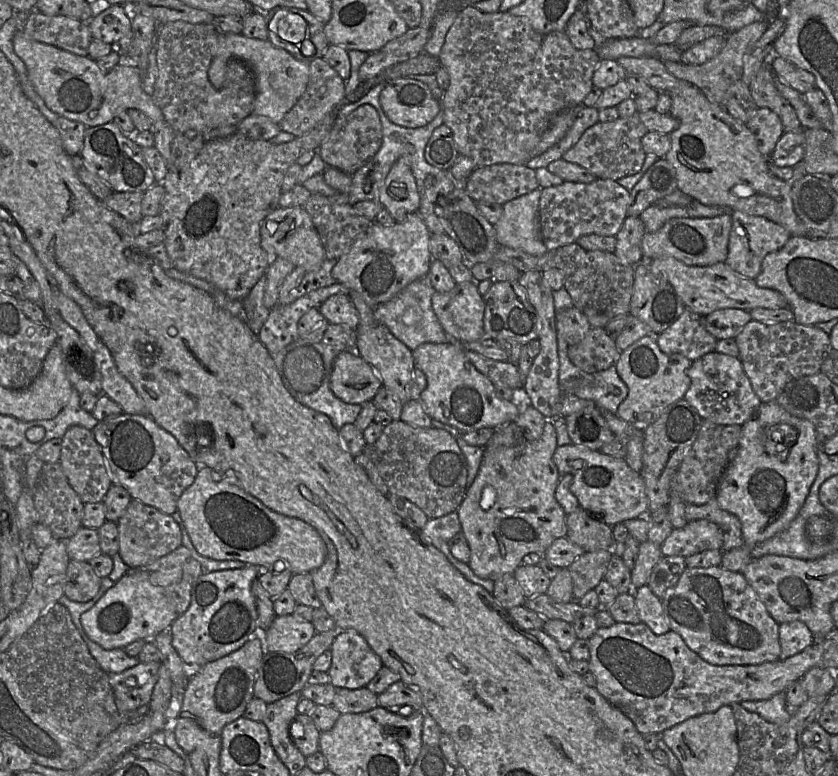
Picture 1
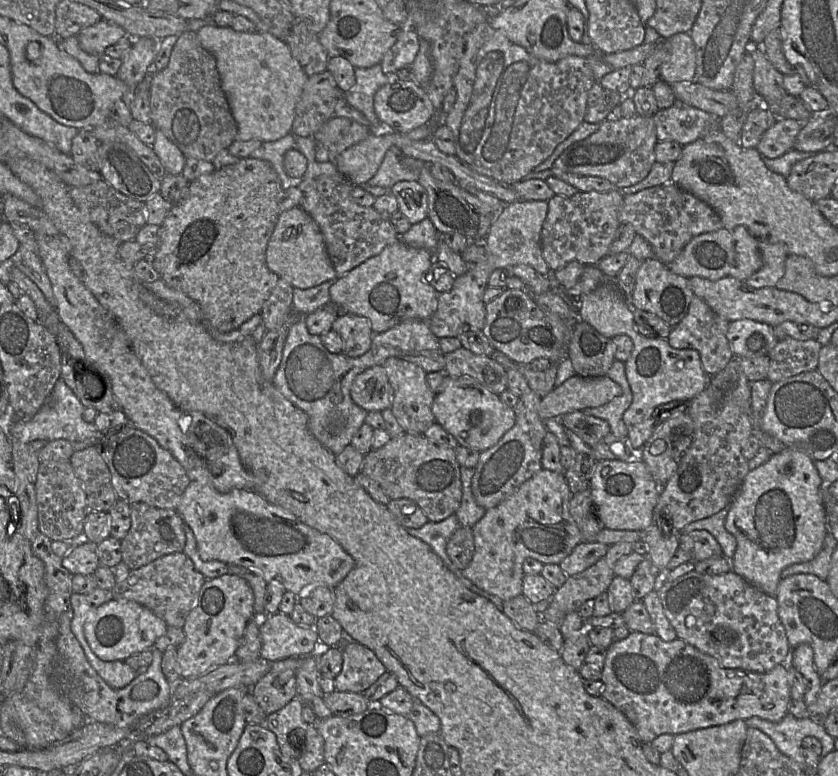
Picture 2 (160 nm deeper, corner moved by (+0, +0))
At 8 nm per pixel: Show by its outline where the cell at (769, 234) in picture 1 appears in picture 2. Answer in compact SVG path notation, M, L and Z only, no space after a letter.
M758 239L758 246L763 265L745 283L754 289L775 287L785 273L786 247L782 243L771 243L761 239Z

